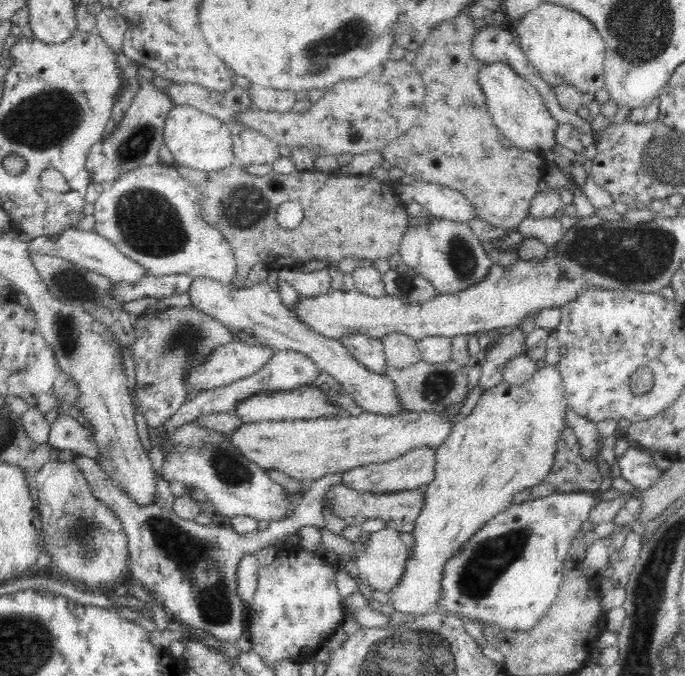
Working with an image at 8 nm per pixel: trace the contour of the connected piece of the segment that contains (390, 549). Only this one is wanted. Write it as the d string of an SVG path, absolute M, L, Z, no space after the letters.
M386 526L377 532L364 533L355 543L355 565L359 570L359 577L373 590L390 592L398 586L400 578L404 576L406 562L409 558L405 542L401 533L395 527Z

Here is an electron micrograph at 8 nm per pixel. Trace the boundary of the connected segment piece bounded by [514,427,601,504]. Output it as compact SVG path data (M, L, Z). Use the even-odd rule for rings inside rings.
M566 428L558 437L556 443L555 459L551 466L551 471L547 474L546 478L538 485L524 489L524 492L517 492L514 495L514 502L520 504L524 500L530 498L542 498L550 495L566 494L577 491L584 492L598 492L601 483L600 471L598 471L597 462L584 459L580 454L580 443L575 436L575 433Z

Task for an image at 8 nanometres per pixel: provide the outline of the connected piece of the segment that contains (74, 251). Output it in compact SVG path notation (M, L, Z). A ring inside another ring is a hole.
M68 227L60 232L56 238L42 235L34 237L26 243L30 253L60 256L76 267L99 273L114 283L138 282L140 278L150 276L150 273L143 266L124 256L109 240L97 232L84 232L84 230L74 230L74 228Z

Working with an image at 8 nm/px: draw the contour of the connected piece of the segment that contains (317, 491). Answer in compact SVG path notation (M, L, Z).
M78 455L73 463L80 469L80 472L87 480L92 494L104 506L112 509L120 519L120 524L127 536L127 549L129 556L129 575L135 582L140 583L143 588L150 592L156 602L163 608L173 620L179 621L181 626L190 629L202 630L210 634L216 640L224 644L239 646L239 641L246 632L244 602L237 593L237 568L243 556L247 553L255 553L256 550L274 545L287 535L296 533L302 526L324 527L324 516L322 507L324 496L333 486L341 485L342 473L327 474L320 480L311 481L307 484L306 490L295 501L294 512L278 522L272 522L268 528L258 529L251 533L240 534L232 528L218 527L211 524L198 524L194 521L184 520L176 516L174 511L168 511L156 504L150 506L138 506L134 500L122 492L117 485L111 484L111 480L104 474L104 471L97 465L97 462L90 457Z

